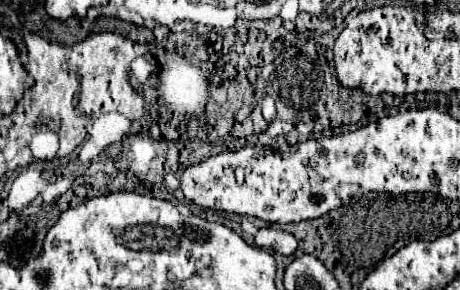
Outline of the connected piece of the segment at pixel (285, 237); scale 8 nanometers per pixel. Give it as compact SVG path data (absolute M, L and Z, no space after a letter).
M263 227L255 233L255 245L265 247L273 253L293 255L293 251L297 249L297 239L287 231L273 229L273 227Z

